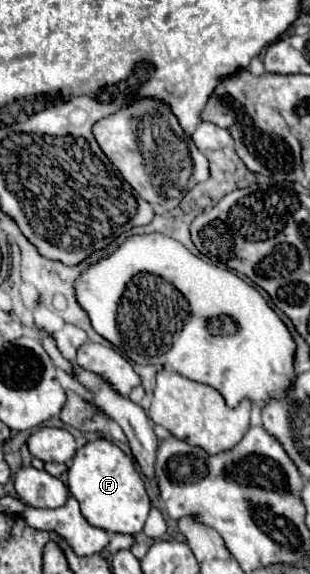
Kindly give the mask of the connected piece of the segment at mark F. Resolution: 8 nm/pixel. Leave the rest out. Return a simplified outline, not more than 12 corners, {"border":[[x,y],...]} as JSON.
{"border":[[115,443],[77,449],[69,491],[107,533],[141,533],[151,503]]}

